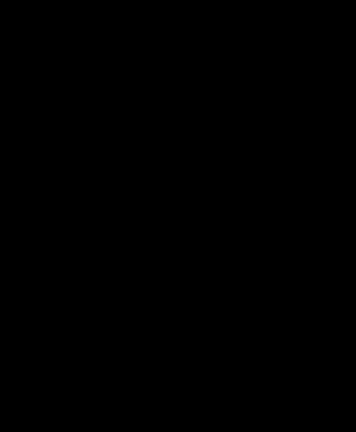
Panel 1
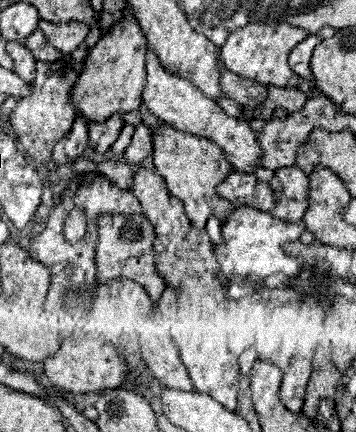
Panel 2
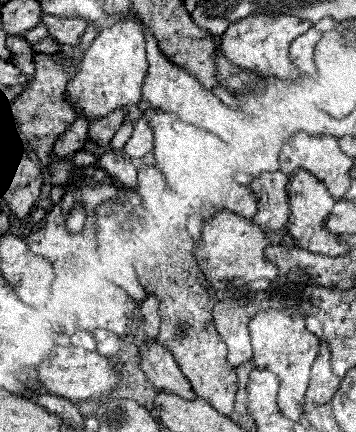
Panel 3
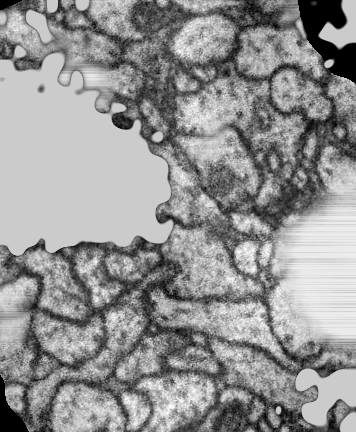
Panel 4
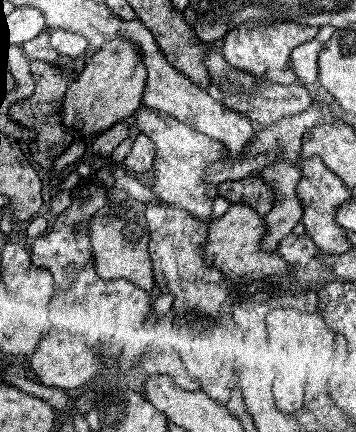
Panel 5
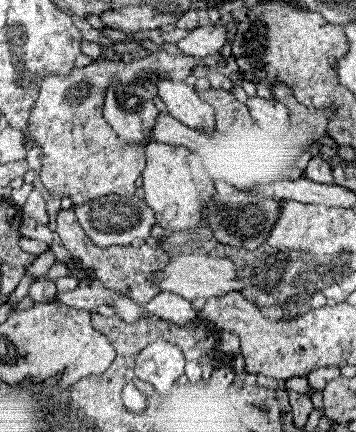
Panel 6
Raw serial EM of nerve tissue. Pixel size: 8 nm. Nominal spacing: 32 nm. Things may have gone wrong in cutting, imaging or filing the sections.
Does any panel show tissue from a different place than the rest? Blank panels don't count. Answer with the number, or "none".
6

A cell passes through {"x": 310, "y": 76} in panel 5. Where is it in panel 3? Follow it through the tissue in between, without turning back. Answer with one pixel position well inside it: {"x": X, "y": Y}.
{"x": 301, "y": 50}

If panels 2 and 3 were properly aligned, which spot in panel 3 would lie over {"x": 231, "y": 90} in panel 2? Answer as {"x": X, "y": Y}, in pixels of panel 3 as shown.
{"x": 232, "y": 83}

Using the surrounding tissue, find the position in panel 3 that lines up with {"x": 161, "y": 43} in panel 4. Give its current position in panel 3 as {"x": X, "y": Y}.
{"x": 112, "y": 387}

